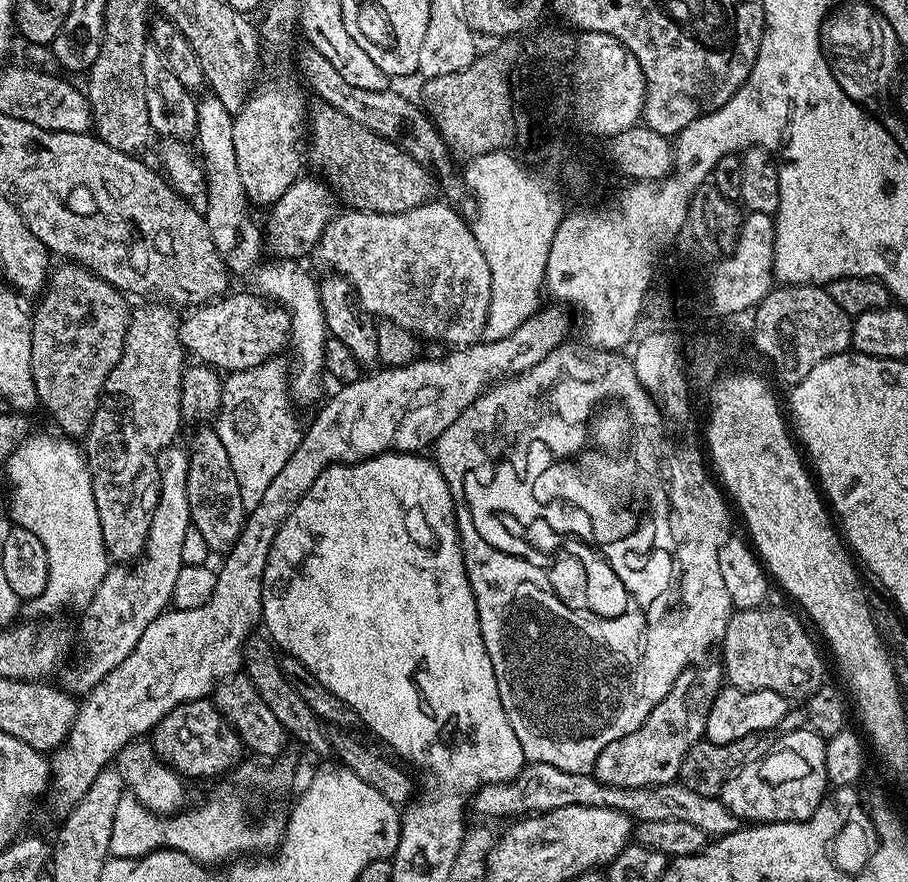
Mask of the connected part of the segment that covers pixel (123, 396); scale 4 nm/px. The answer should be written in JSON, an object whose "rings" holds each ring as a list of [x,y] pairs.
{"rings":[[[148,302],[145,308],[140,308],[131,313],[128,321],[128,332],[124,335],[124,349],[122,350],[122,358],[118,358],[118,366],[114,366],[110,370],[110,374],[104,383],[104,393],[100,396],[100,405],[94,414],[94,418],[90,422],[90,430],[87,436],[83,437],[84,452],[86,463],[88,465],[88,473],[92,476],[92,489],[94,490],[94,502],[98,506],[98,522],[102,522],[102,538],[104,545],[108,551],[109,557],[116,562],[135,562],[144,554],[146,546],[146,538],[150,534],[150,518],[154,518],[154,506],[158,506],[158,494],[160,493],[160,471],[158,470],[158,454],[162,454],[162,450],[166,450],[177,439],[176,435],[180,432],[180,420],[182,421],[182,413],[180,411],[180,387],[182,386],[182,378],[184,377],[184,369],[186,367],[186,351],[180,344],[178,327],[177,309],[169,306],[164,302]]]}

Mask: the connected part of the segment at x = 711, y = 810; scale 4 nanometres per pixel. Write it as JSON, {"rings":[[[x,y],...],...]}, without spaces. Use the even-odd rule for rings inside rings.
{"rings":[[[527,763],[524,768],[513,779],[506,783],[488,783],[480,785],[470,800],[470,806],[484,816],[512,816],[508,818],[520,818],[525,815],[537,812],[549,812],[558,810],[562,806],[602,806],[608,810],[618,810],[631,816],[633,821],[658,822],[665,818],[675,818],[681,822],[691,822],[698,826],[709,838],[719,838],[736,831],[741,827],[742,821],[735,816],[721,800],[715,796],[706,794],[694,794],[685,784],[673,782],[671,784],[659,784],[649,788],[623,788],[622,786],[606,786],[602,781],[597,780],[595,775],[583,772],[582,774],[570,774],[566,770],[558,770],[558,766],[551,766],[550,763]]]}

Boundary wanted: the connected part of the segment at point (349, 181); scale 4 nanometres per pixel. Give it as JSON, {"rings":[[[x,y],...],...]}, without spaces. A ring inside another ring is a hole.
{"rings":[[[316,102],[313,108],[311,105],[310,144],[311,140],[313,162],[325,172],[327,183],[339,195],[340,192],[344,195],[349,209],[402,214],[433,199],[434,180],[428,169],[416,162],[395,139],[377,136],[334,106],[323,102]]]}

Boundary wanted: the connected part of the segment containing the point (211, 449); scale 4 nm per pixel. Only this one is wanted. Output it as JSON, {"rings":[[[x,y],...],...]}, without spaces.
{"rings":[[[215,427],[200,428],[193,434],[188,461],[190,474],[186,478],[186,494],[190,498],[192,527],[206,538],[209,553],[227,553],[236,544],[246,509],[242,490],[238,490],[238,478],[234,478],[234,466],[230,466],[230,454],[226,454],[226,446],[222,446],[222,438],[218,438]]]}

